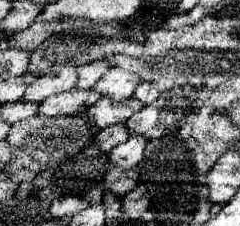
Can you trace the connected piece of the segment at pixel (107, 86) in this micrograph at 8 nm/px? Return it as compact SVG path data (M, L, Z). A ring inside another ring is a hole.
M110 67L106 75L94 85L94 89L100 91L102 95L112 97L114 101L122 101L134 93L140 81L142 81L140 75L134 71L126 71L122 67Z

